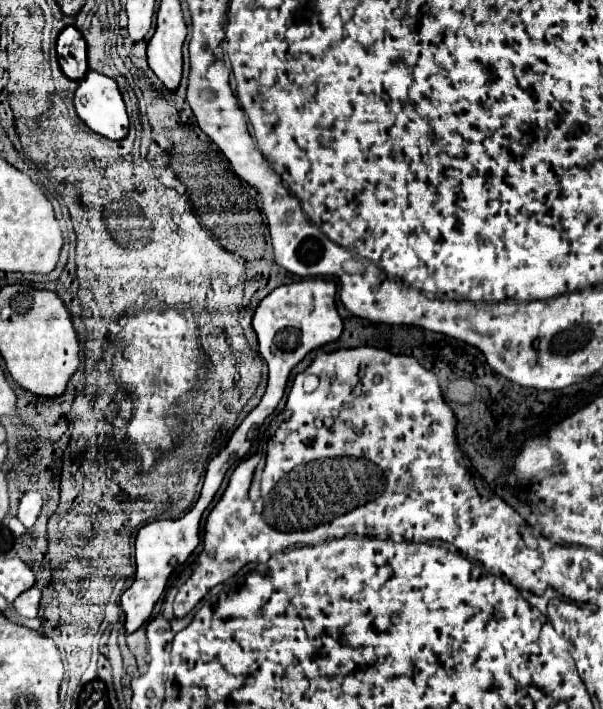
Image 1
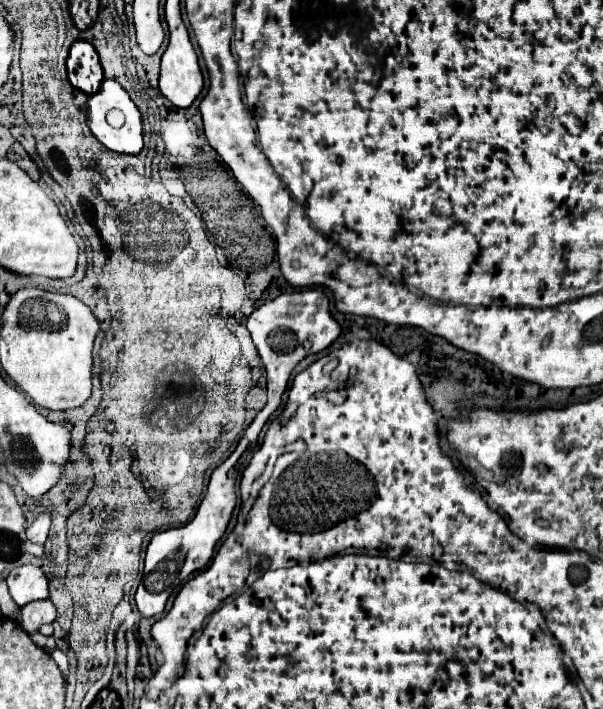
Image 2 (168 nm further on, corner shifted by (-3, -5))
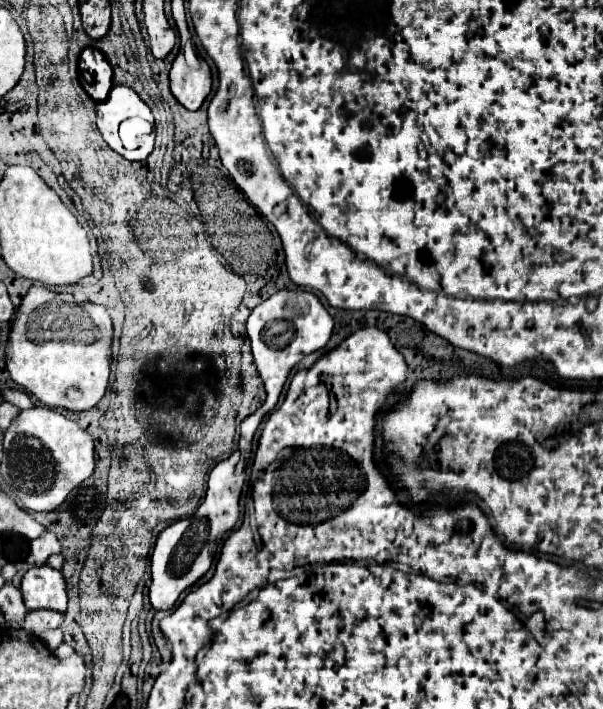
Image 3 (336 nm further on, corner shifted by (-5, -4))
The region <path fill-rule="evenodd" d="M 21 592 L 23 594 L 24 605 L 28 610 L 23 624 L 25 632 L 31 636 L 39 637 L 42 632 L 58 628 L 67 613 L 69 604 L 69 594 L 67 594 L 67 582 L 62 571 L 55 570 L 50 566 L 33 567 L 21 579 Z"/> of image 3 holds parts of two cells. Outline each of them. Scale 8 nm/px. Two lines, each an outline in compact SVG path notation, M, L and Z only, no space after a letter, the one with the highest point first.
M50 566L33 567L21 579L21 592L28 611L56 611L65 615L69 594L62 571Z
M28 611L23 624L25 632L39 637L42 632L58 628L64 620L64 615L56 611Z

